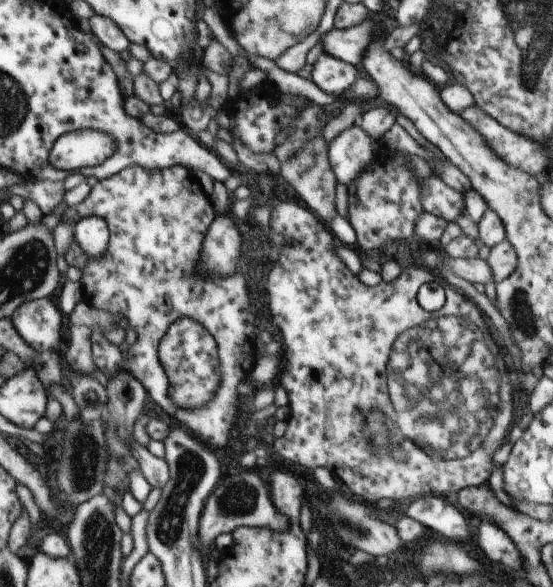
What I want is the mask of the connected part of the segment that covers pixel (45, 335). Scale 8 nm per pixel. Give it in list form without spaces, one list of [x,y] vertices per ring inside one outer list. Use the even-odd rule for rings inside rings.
[[[50,297],[27,302],[14,314],[14,324],[26,340],[46,355],[59,350],[65,314]]]

